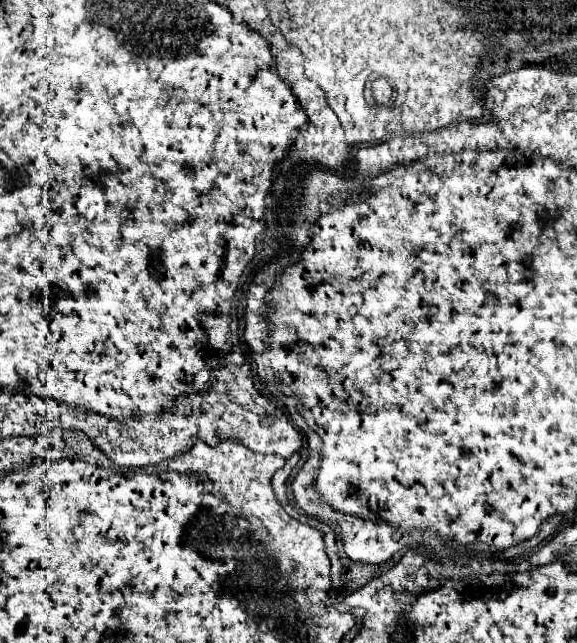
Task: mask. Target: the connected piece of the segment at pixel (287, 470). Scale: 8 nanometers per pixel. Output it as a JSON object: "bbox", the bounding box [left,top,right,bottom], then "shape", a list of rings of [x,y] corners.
{"bbox":[272,453,300,511],"shape":[[[294,453],[288,461],[286,461],[286,465],[280,469],[280,471],[276,471],[276,475],[272,477],[272,487],[274,487],[274,493],[276,493],[276,497],[278,497],[278,501],[282,503],[282,507],[288,511],[290,509],[290,501],[288,501],[288,477],[292,475],[292,469],[294,469],[294,465],[298,465],[298,461],[300,461],[300,453]]]}

